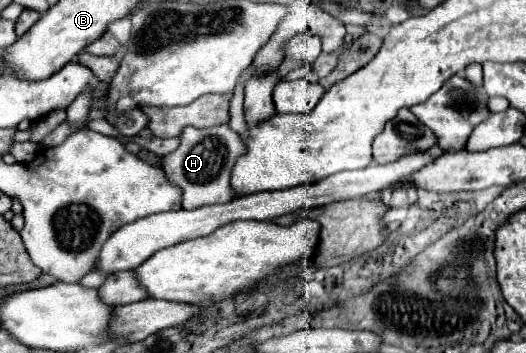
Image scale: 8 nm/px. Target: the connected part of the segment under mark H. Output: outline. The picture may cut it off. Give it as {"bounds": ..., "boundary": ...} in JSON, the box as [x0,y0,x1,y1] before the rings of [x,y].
{"bounds":[162,124,244,208],"boundary":[[[228,124],[212,128],[186,126],[180,134],[180,146],[174,152],[162,156],[162,168],[168,174],[168,178],[182,188],[184,208],[220,204],[230,202],[234,198],[234,192],[230,188],[230,170],[242,152],[244,144]]]}

